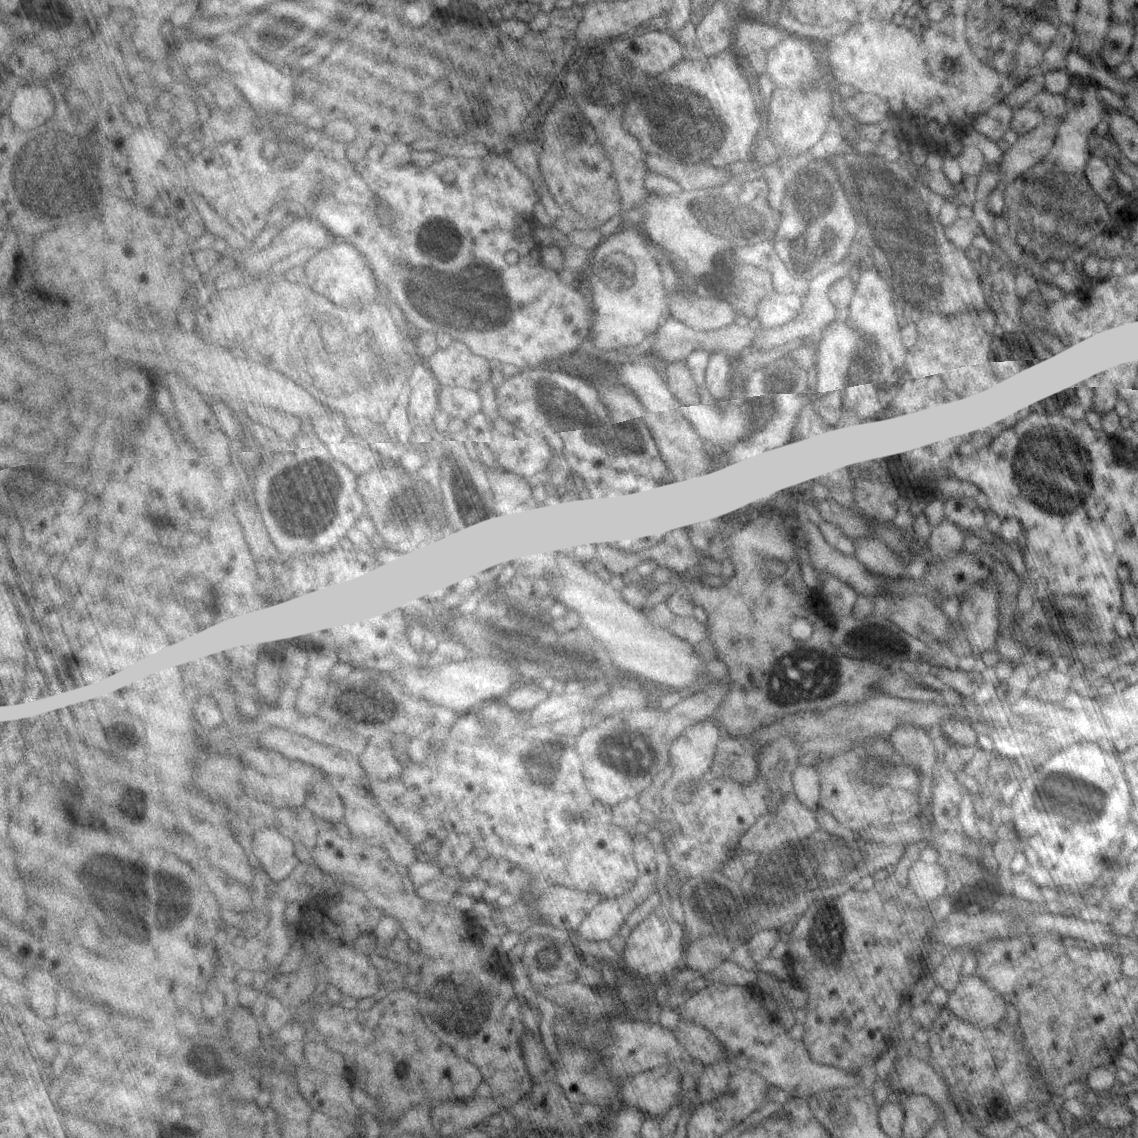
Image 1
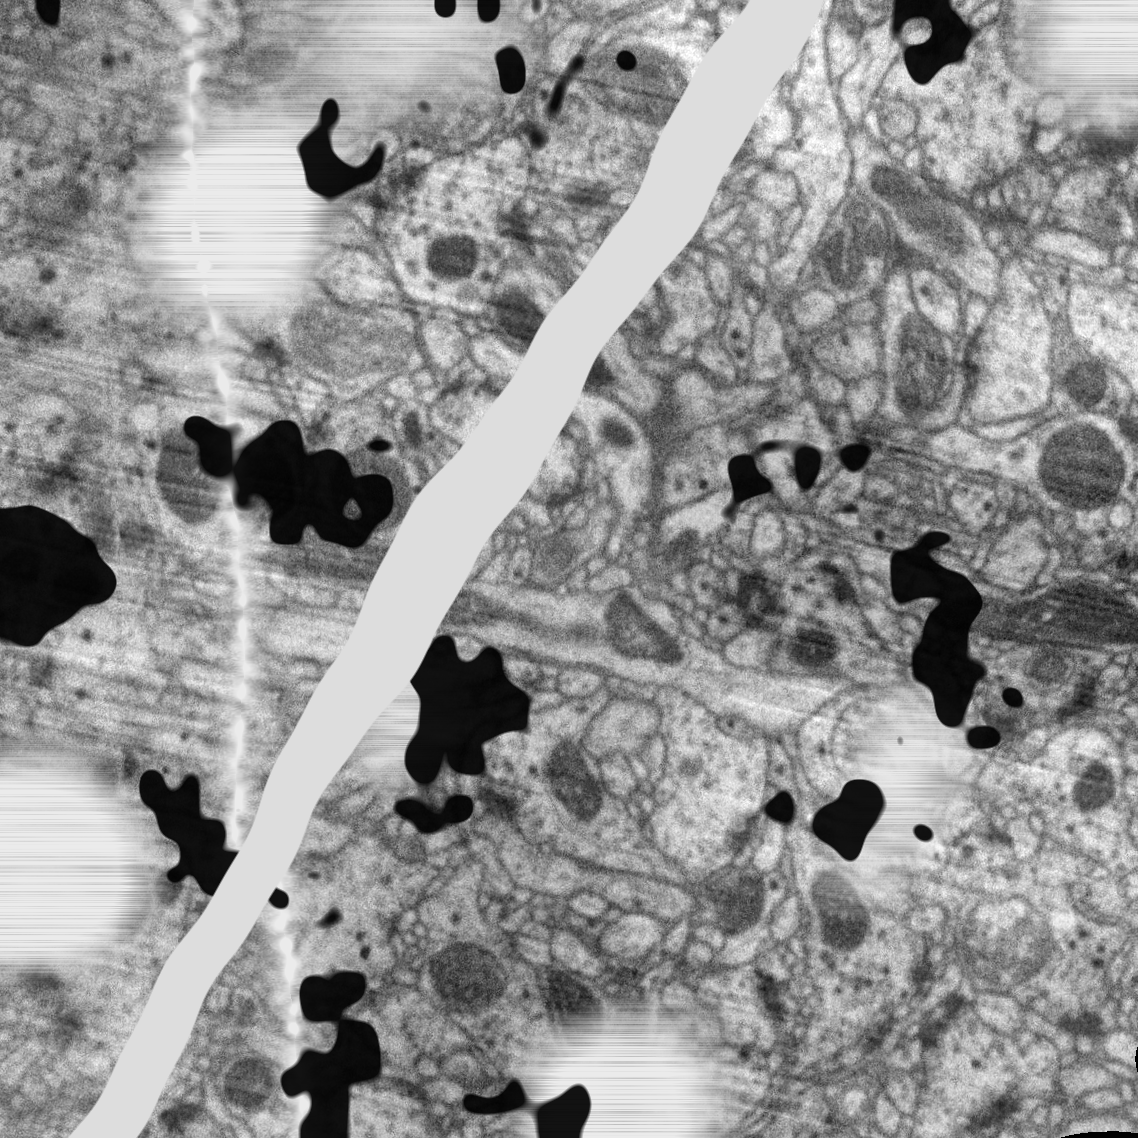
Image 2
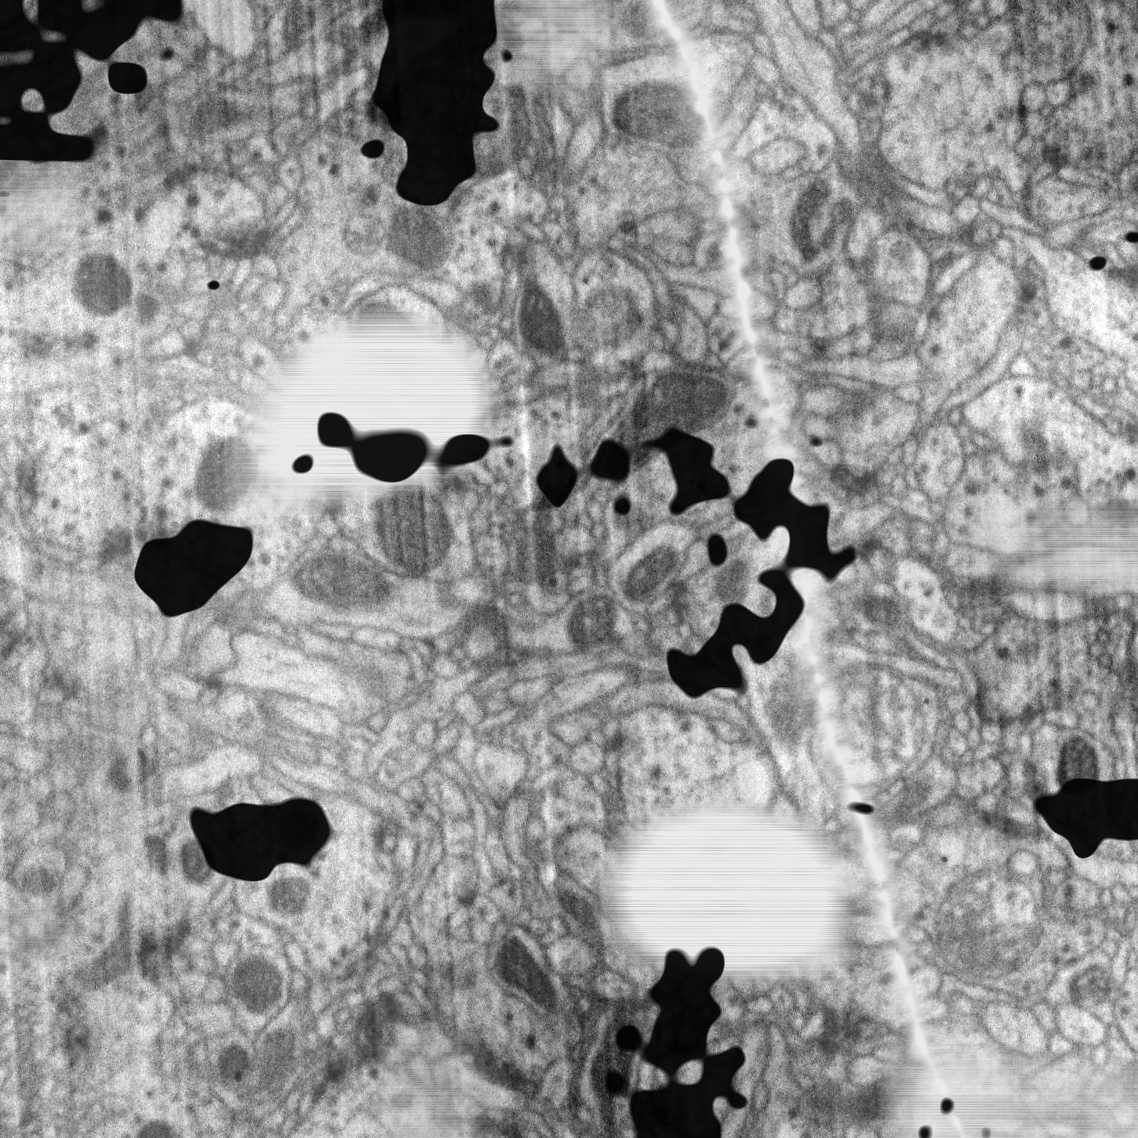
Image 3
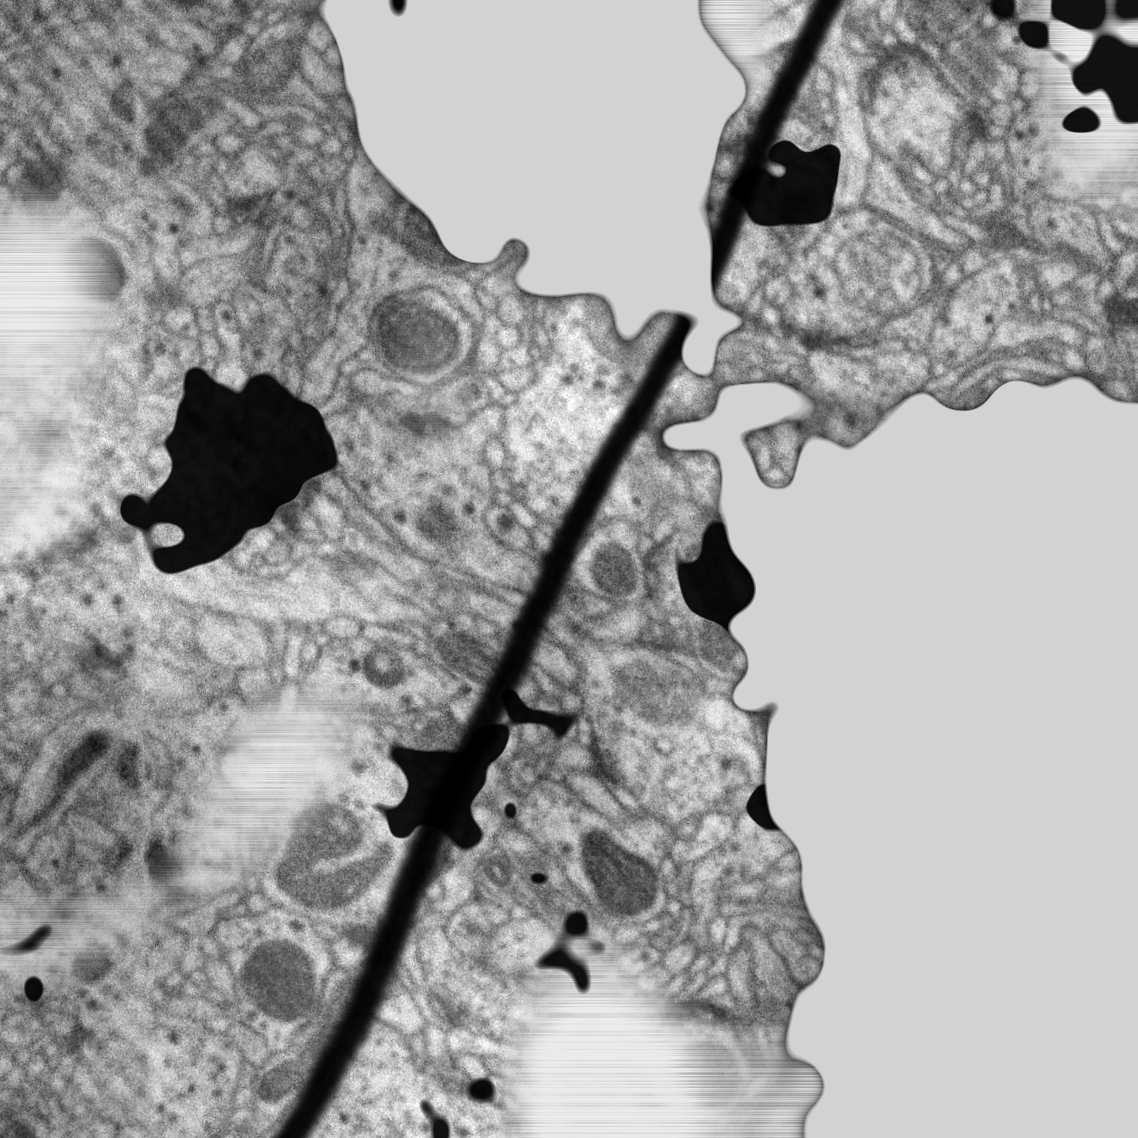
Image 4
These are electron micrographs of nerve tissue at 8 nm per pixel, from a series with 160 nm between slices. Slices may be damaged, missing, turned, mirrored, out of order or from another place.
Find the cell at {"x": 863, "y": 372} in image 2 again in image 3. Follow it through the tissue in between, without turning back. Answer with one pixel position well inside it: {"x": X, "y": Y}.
{"x": 903, "y": 269}

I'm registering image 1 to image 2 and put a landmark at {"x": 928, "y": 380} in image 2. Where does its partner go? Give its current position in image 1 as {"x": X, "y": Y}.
{"x": 871, "y": 353}

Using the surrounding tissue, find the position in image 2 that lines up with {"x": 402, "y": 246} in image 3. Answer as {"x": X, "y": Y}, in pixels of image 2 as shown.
{"x": 376, "y": 210}

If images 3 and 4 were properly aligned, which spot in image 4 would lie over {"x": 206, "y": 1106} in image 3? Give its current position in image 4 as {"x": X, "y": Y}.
{"x": 229, "y": 1107}

